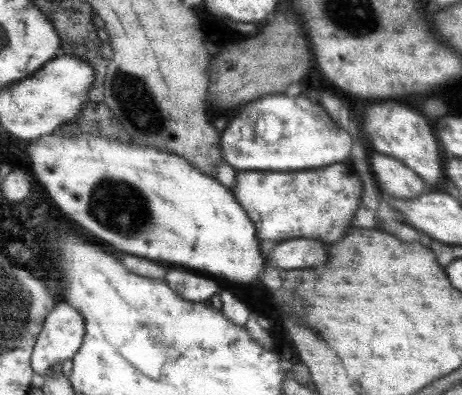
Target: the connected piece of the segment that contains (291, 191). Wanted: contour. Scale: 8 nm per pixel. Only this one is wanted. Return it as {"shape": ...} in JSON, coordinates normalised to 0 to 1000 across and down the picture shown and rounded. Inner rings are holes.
{"shape":[[[745,415],[701,420],[693,430],[658,435],[513,435],[511,466],[500,484],[535,534],[545,565],[558,582],[561,608],[610,613],[628,603],[675,603],[693,613],[723,613],[740,603],[758,572],[758,552],[775,527],[784,501],[786,466],[771,441],[758,435]]]}

